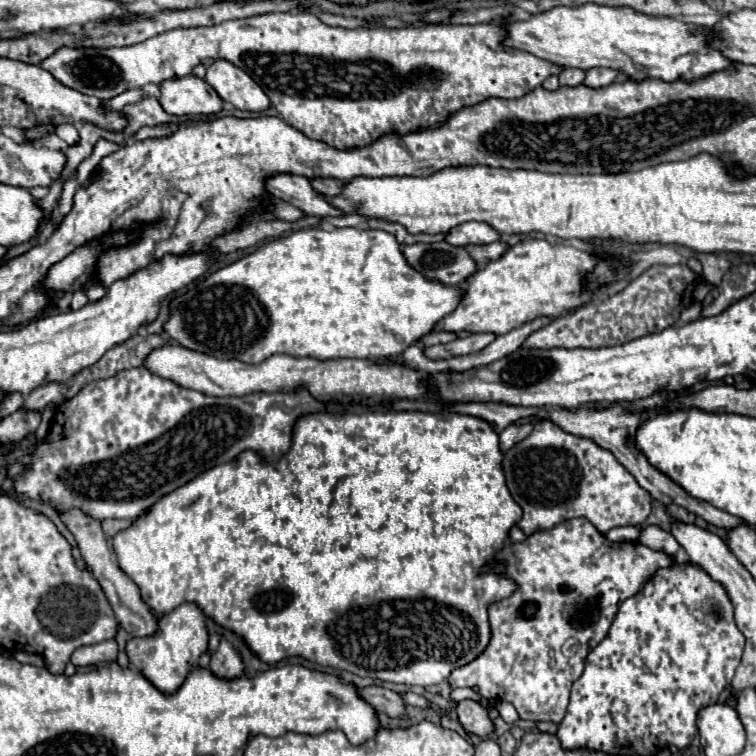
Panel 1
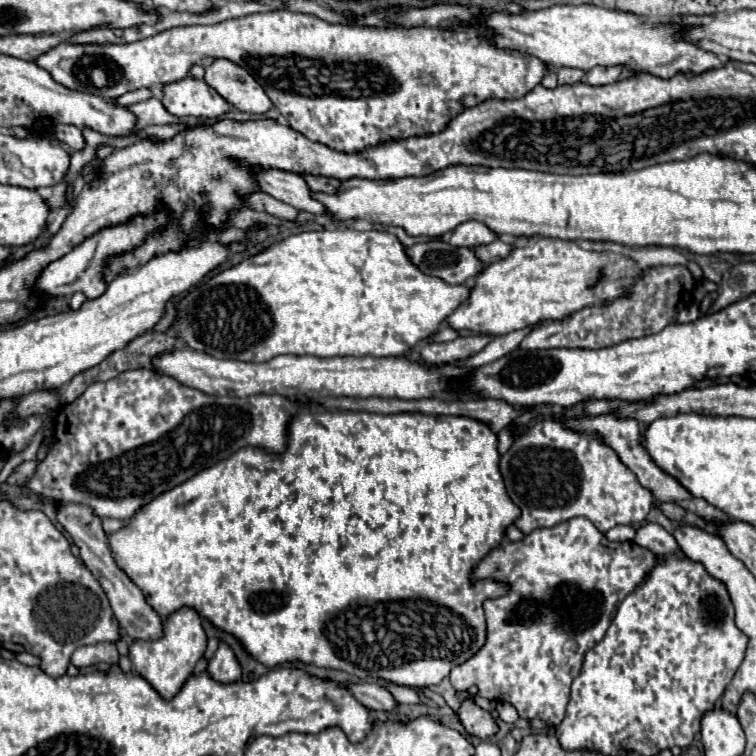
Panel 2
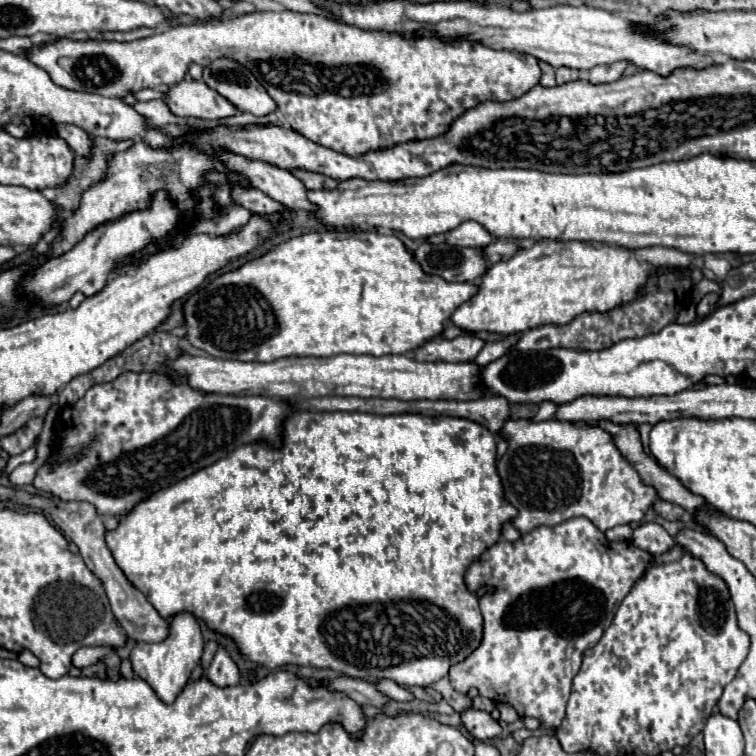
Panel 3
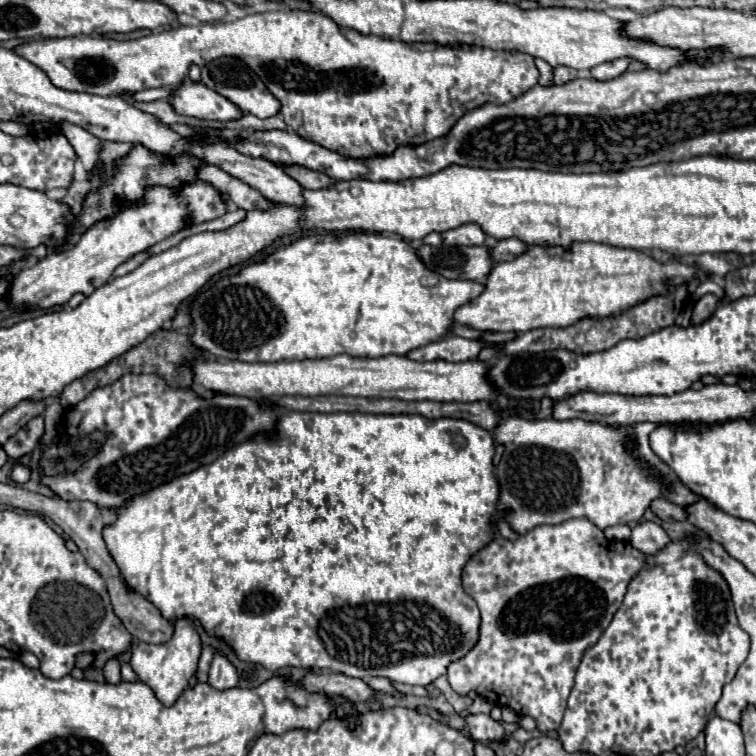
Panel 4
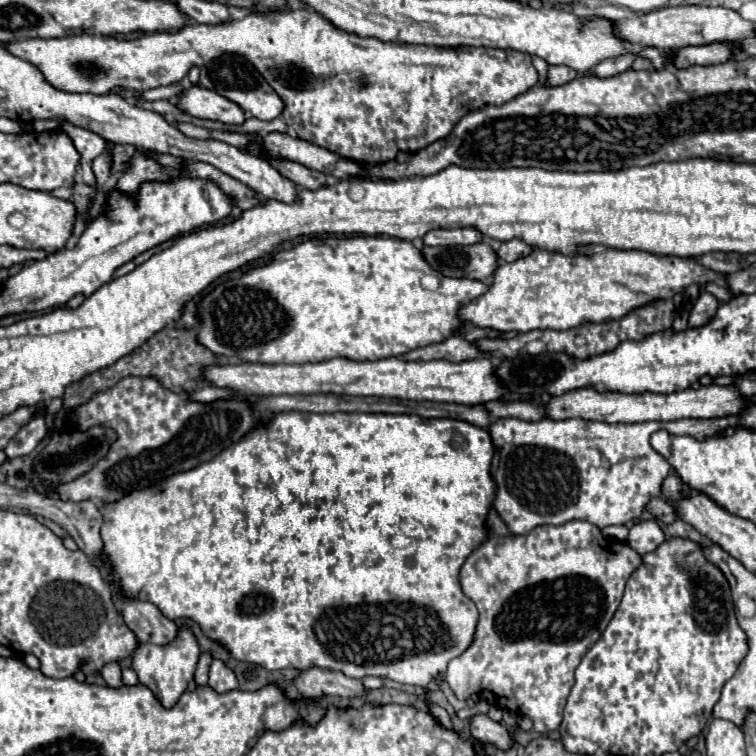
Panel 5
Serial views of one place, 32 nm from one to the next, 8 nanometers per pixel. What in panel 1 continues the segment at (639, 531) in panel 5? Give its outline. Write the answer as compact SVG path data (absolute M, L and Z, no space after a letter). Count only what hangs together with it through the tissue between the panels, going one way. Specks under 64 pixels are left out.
M658 526L642 528L642 534L640 534L638 542L644 544L644 546L648 546L648 548L652 548L652 550L660 550L660 552L664 552L668 556L676 556L678 550L682 550L680 544L678 544L678 540L670 532L660 530Z

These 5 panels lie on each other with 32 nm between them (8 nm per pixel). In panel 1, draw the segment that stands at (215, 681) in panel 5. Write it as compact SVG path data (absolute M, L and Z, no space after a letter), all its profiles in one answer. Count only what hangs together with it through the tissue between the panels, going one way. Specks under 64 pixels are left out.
M226 638L220 640L218 650L212 654L210 670L220 678L236 678L244 672L244 662L240 652Z

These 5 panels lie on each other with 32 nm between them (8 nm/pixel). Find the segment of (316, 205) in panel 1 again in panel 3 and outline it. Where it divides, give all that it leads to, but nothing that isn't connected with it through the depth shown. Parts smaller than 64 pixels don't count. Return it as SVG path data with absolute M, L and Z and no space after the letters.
M220 152L220 160L224 160L228 168L244 174L254 188L262 190L264 194L282 202L284 206L292 210L316 212L316 204L312 204L306 196L308 190L304 188L304 184L300 184L300 180L296 180L296 176L292 176L292 172L264 162L246 160L230 152Z

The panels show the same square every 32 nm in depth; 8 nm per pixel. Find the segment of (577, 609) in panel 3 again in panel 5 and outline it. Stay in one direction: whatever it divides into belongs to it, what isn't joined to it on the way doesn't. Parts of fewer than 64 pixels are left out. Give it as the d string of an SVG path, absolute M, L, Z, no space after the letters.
M570 520L568 524L560 524L560 526L536 526L532 532L528 532L526 536L490 536L480 548L476 548L468 560L464 562L462 570L460 570L460 586L464 590L464 594L474 600L474 604L478 606L480 612L480 620L478 620L478 628L476 628L476 638L472 642L472 646L458 658L454 658L448 664L448 672L446 672L446 680L450 684L450 688L454 690L454 694L464 700L470 698L470 694L478 694L480 698L484 698L488 704L498 706L498 708L506 708L514 714L524 714L530 716L534 722L534 730L540 734L552 732L560 728L562 722L562 714L564 714L564 706L566 706L566 698L572 690L574 684L574 670L578 668L582 656L586 654L586 650L602 636L604 628L610 624L622 596L624 596L624 588L628 582L628 576L632 576L632 572L642 564L642 554L638 554L634 548L628 548L626 542L610 542L602 536L600 528L596 528L594 524L588 524L586 520Z

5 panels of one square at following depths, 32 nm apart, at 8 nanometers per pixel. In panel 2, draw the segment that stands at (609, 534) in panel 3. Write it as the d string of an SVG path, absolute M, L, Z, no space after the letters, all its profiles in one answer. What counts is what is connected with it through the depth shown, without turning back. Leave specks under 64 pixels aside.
M620 525L610 529L605 535L610 541L624 542L632 541L636 530L630 525Z

